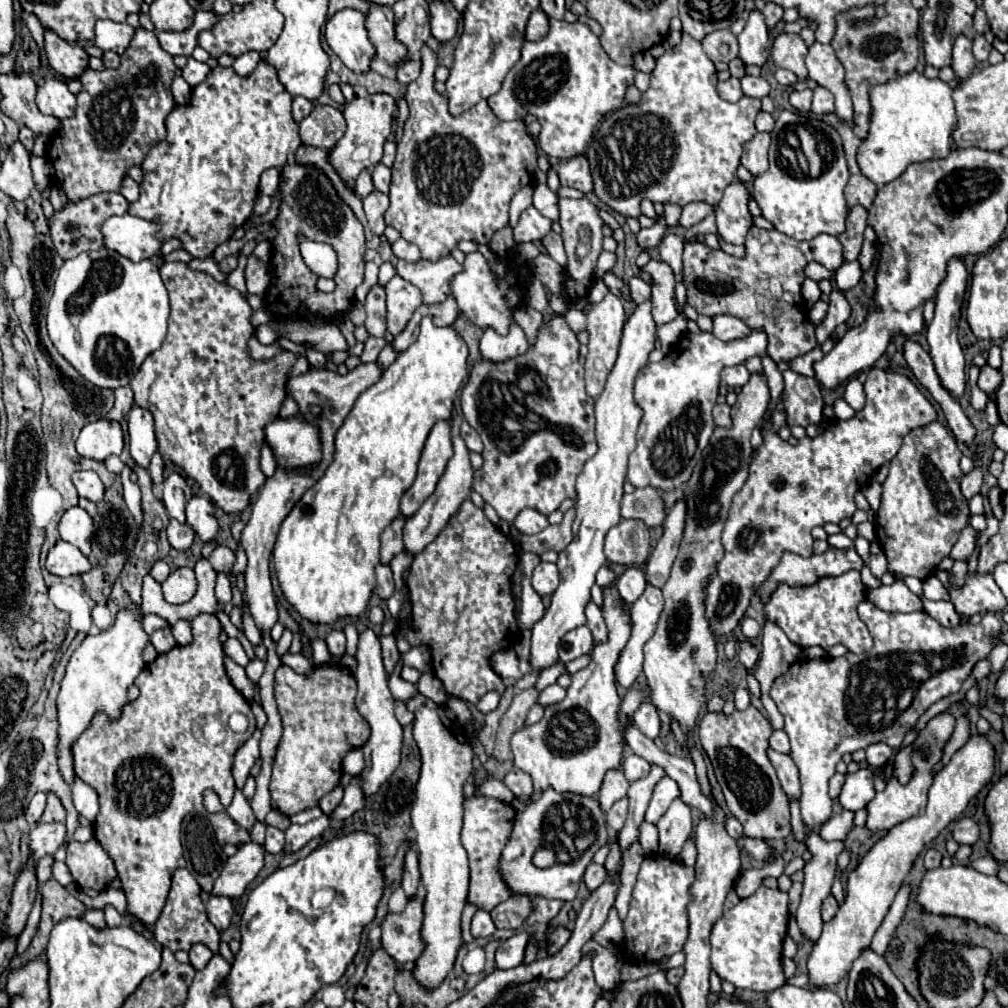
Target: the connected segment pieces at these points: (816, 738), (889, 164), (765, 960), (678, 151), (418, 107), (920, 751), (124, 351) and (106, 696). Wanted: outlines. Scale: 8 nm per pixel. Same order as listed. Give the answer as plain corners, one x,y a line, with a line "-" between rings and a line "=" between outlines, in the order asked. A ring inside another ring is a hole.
862,600
860,604
858,604
858,616
860,616
860,620
868,626
868,632
872,634
872,638
874,638
874,646
872,646
872,650
870,652
866,652
866,654
846,654
846,656
842,656
842,658
822,658
822,660
806,660
806,658
798,658
790,668
788,668
788,672
786,674
782,674
780,678
776,678
774,680
774,684
772,684
772,690
770,690
770,696
772,696
772,700
776,702
776,706
778,706
778,710
780,710
780,714
784,716
784,722
786,722
786,726
784,726
784,732
788,734
788,738
790,738
790,744
792,744
792,758
794,758
794,762
796,762
796,766
798,766
798,770
800,770
800,784
802,784
802,796
800,796
800,810
802,810
802,820
804,820
804,824
808,826
808,830
816,830
816,828
820,828
828,818
830,818
830,814
832,814
832,798
828,796
828,780
834,776
834,772
836,772
836,764
840,762
840,758
842,758
842,754
844,752
856,752
858,748
866,748
866,746
870,746
870,744
876,744
876,742
884,742
884,744
888,744
888,746
892,746
892,748
898,748
900,744
902,744
902,740
904,740
904,736
906,736
906,732
916,724
916,720
928,710
928,706
932,706
934,702
938,702
940,698
944,698
944,696
948,696
948,694
954,694
954,692
958,692
960,688
962,688
962,682
972,674
972,668
980,662
980,660
986,660
988,656
990,656
990,652
992,652
992,648
994,648
994,644
992,644
992,638
998,638
1000,634
1002,634
1002,624
1000,624
1000,620
994,616
994,614
984,614
982,616
982,620
978,622
978,624
968,624
968,626
956,626
956,628
944,628
942,624
938,624
934,618
930,618
926,612
912,612
912,614
892,614
892,612
880,612
874,604
870,604
868,600
-
902,652
910,652
910,654
920,654
920,656
926,656
926,654
940,654
942,658
944,658
944,668
940,670
940,672
934,672
926,682
920,682
918,684
918,688
916,688
916,692
914,692
914,698
912,698
912,704
910,704
910,708
908,708
908,690
910,690
910,672
908,670
904,670
902,668
=
912,70
900,78
870,88
870,130
862,140
856,160
860,172
878,188
904,174
908,164
940,160
952,150
952,128
956,124
952,86
940,78
926,78
=
760,886
756,894
742,898
734,908
724,912
724,916
714,924
710,934
712,944
712,970
744,990
772,992
786,984
780,960
782,960
782,940
788,930
788,894
=
682,36
682,42
666,50
656,58
656,68
650,76
650,86
642,94
638,104
628,104
608,114
600,128
594,132
592,144
588,146
586,158
590,162
590,174
594,180
594,194
616,214
626,218
638,218
640,202
648,198
660,204
686,206
692,200
704,200
716,206
722,198
724,188
734,180
740,164
742,148
756,136
754,120
760,112
760,100
748,96
740,102
730,104
716,92
716,68
704,54
702,44
690,36
=
424,44
420,60
420,76
406,88
410,116
392,166
390,208
384,222
416,244
422,258
436,262
448,256
460,240
488,244
494,232
508,224
510,198
532,182
538,164
536,142
526,134
522,120
498,120
486,100
462,116
452,116
444,96
434,90
436,52
=
942,712
938,714
936,718
932,718
924,730
920,730
916,734
916,740
912,742
912,766
914,766
914,774
910,778
908,784
900,784
898,778
890,778
886,782
886,790
884,792
878,792
874,796
874,800
866,806
868,808
868,820
866,820
866,826
870,830
890,830
892,826
912,818
912,816
918,816
922,810
924,810
924,804
926,804
926,794
928,794
928,788
934,780
934,766
942,760
942,754
944,754
944,746
948,744
952,732
954,732
954,726
956,726
956,718
948,712
=
114,250
82,252
64,262
48,306
48,334
56,350
100,388
128,386
148,354
166,338
168,292
152,260
132,262
=
132,606
128,610
120,610
116,614
116,622
112,628
102,630
100,634
88,634
84,642
74,650
68,666
66,676
62,680
62,688
58,694
58,722
60,722
60,772
64,774
66,782
72,784
74,778
74,764
72,764
72,744
78,736
88,728
92,716
100,710
108,712
108,716
120,716
120,708
128,702
128,688
134,684
138,674
144,670
142,652
150,642
150,636
142,628
144,614
140,606

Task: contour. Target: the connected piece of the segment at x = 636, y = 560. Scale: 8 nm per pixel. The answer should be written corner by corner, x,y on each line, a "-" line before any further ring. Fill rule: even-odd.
622,520
606,534
604,552
612,564
646,564
650,548
650,532
640,520

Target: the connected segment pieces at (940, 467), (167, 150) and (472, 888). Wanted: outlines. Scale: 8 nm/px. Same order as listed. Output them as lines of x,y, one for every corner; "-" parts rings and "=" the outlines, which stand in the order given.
940,422
914,428
904,438
898,454
892,458
890,474
882,484
882,504
876,514
876,536
888,558
888,572
896,580
904,580
906,576
924,580
934,574
940,560
950,554
958,532
964,528
964,524
968,524
970,510
960,492
960,480
964,476
960,470
960,458
962,452
958,450
954,436
=
262,60
248,78
238,76
232,68
216,66
208,78
194,88
192,100
184,106
176,106
166,118
168,136
146,156
142,164
144,182
140,184
140,200
130,204
128,212
158,222
162,226
158,236
162,240
170,240
172,236
180,238
184,250
194,258
212,256
214,248
228,242
234,230
252,216
260,174
268,168
284,166
288,154
294,156
298,150
298,124
292,120
290,106
292,96
280,84
276,70
268,62
=
472,796
464,800
464,824
462,824
462,842
466,842
470,868
470,884
468,890
468,904
474,904
480,910
492,910
500,902
512,896
510,888
506,886
502,872
500,872
500,856
506,842
512,836
512,826
516,820
516,810
512,804
490,796

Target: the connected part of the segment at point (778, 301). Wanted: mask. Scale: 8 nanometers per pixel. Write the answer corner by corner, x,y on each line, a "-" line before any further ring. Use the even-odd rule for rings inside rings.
752,226
746,234
746,254
742,258
734,258
730,254
722,250
712,250
708,246
704,246
704,242
688,242
684,246
683,252
683,282
686,286
686,296
688,296
688,304
694,306
698,310
698,314
706,314
710,318
718,316
718,314
730,314
740,318
742,322
746,322
746,326
750,326
752,330
762,330
768,336
768,350
766,354
776,362
788,362
796,356
804,356
810,350
814,350
818,346
816,342
816,334
814,334
814,324
808,320
806,314
806,300
802,298
802,282
804,282
804,268
808,262
816,260
822,266
836,270
844,258
842,258
842,244
838,242
836,236
830,234
820,234
816,238
812,238
810,242
798,242
790,236
784,236
776,230
762,230

